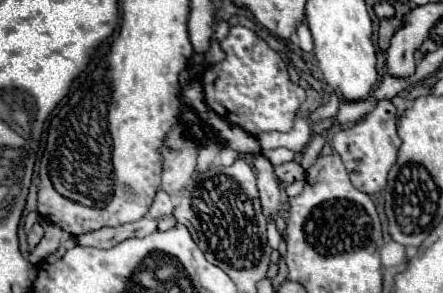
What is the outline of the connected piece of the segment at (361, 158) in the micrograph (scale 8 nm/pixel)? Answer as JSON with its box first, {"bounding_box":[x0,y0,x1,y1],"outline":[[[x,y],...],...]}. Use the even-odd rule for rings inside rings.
{"bounding_box":[332,100,400,196],"outline":[[[390,100],[378,102],[378,106],[364,120],[360,120],[360,124],[354,124],[352,128],[346,128],[346,130],[338,130],[332,138],[332,146],[340,154],[344,166],[350,174],[350,182],[356,190],[360,190],[368,196],[382,192],[386,186],[388,172],[396,162],[398,148],[400,148],[400,140],[398,140],[398,132],[396,132],[394,104]]]}

